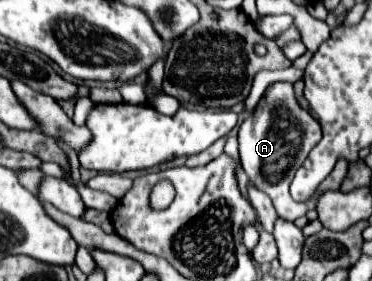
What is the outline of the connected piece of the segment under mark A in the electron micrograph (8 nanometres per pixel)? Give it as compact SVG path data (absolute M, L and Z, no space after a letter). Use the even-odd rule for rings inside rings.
M291 82L269 84L253 114L241 124L239 158L243 170L247 172L253 186L269 194L277 214L291 222L299 216L305 216L307 210L315 208L317 194L307 202L295 202L289 194L289 184L293 180L297 166L305 160L305 152L309 152L319 140L321 140L321 126L317 120L313 120L313 116L307 110L299 106Z

